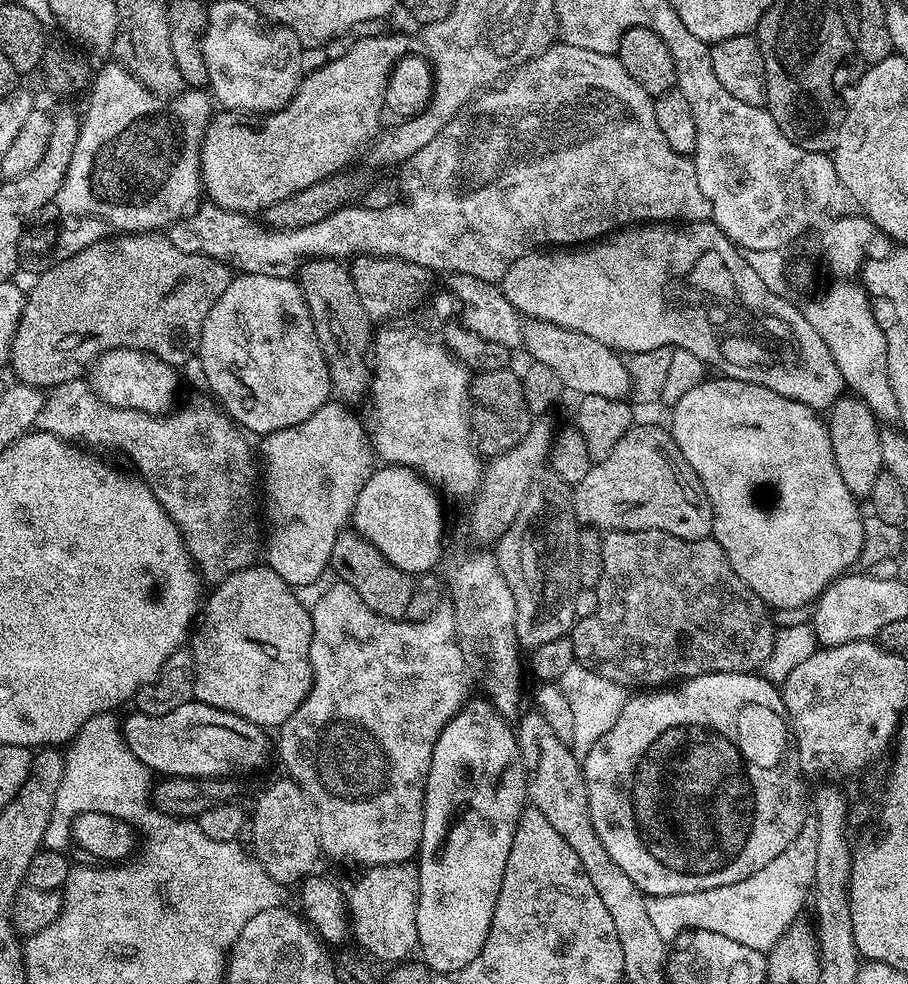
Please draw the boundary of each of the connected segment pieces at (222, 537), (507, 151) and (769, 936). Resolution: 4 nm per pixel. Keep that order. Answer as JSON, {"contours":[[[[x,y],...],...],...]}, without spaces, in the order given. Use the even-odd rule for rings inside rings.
{"contours":[[[[81,378],[47,389],[42,410],[38,410],[36,428],[69,442],[79,441],[80,437],[101,440],[126,452],[160,505],[184,533],[184,544],[200,569],[201,577],[218,585],[230,574],[257,563],[259,556],[256,555],[262,552],[262,504],[258,499],[258,464],[252,461],[254,448],[248,445],[249,437],[223,407],[208,400],[188,404],[171,414],[151,416],[138,410],[110,406],[92,391],[87,379]]],[[[563,42],[551,44],[544,51],[530,58],[511,73],[499,86],[489,87],[479,93],[461,112],[453,118],[434,139],[426,142],[418,154],[414,154],[405,164],[399,165],[398,179],[400,181],[400,199],[386,206],[386,210],[370,210],[363,206],[339,208],[330,218],[322,218],[322,222],[314,222],[314,226],[302,226],[302,230],[286,230],[278,232],[255,224],[251,215],[242,212],[222,210],[222,206],[211,202],[193,207],[190,214],[185,214],[167,229],[166,235],[178,250],[186,250],[186,254],[202,254],[212,256],[216,260],[228,261],[235,269],[244,274],[266,274],[267,276],[295,277],[301,264],[310,260],[340,260],[358,256],[383,256],[389,260],[405,260],[408,264],[416,264],[433,273],[470,274],[479,280],[493,282],[503,281],[506,270],[518,258],[528,252],[544,246],[584,246],[595,242],[617,230],[623,230],[634,224],[649,222],[704,222],[712,215],[710,202],[706,202],[706,194],[698,186],[698,174],[695,163],[689,157],[678,154],[666,142],[666,134],[658,126],[658,118],[654,118],[656,101],[646,94],[630,74],[626,74],[626,66],[616,56],[594,54],[594,50],[582,50],[582,46],[570,46]]],[[[809,818],[804,821],[798,838],[794,838],[794,842],[790,842],[790,846],[786,846],[774,862],[750,874],[750,878],[742,878],[742,882],[734,882],[730,886],[690,894],[649,896],[646,899],[646,914],[654,930],[658,930],[658,938],[665,942],[675,941],[680,933],[689,930],[714,930],[714,934],[734,938],[734,942],[742,942],[742,946],[750,946],[750,950],[767,953],[789,925],[797,921],[796,914],[804,903],[807,900],[809,903],[816,883],[814,870],[817,862],[818,826],[815,819]]]]}

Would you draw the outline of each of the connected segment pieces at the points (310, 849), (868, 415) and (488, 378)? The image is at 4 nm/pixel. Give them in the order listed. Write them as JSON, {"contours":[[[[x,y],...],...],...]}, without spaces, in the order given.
{"contours":[[[[283,779],[274,781],[257,798],[256,809],[250,812],[250,848],[266,874],[270,874],[270,878],[285,886],[296,886],[315,869],[312,867],[315,866],[316,859],[322,856],[322,849],[314,816],[303,790],[295,780]]],[[[845,394],[827,409],[826,423],[834,450],[834,462],[838,462],[838,474],[842,474],[846,490],[850,490],[850,494],[857,498],[871,497],[874,482],[878,482],[881,472],[884,471],[880,441],[881,421],[865,400]]],[[[508,368],[493,372],[477,372],[468,385],[470,397],[470,428],[474,433],[474,448],[481,457],[499,456],[510,450],[530,430],[534,422],[533,409],[528,408],[523,396],[521,377]]]]}

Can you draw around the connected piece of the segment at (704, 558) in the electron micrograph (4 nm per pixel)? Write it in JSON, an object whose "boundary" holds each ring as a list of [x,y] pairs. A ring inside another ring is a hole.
{"boundary":[[[638,530],[627,535],[605,531],[603,537],[605,549],[613,548],[616,556],[605,554],[602,558],[602,578],[595,588],[596,612],[572,625],[570,639],[579,667],[589,668],[629,690],[641,686],[656,690],[660,688],[656,680],[668,686],[719,672],[755,673],[763,665],[777,633],[768,617],[770,609],[734,574],[716,539],[683,540],[658,530]]]}

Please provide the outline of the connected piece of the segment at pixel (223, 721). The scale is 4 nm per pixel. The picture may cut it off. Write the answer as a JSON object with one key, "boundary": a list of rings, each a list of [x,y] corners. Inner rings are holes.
{"boundary":[[[193,698],[178,710],[170,710],[170,714],[161,716],[144,716],[133,711],[132,716],[123,717],[122,731],[126,746],[144,763],[148,771],[164,778],[193,778],[192,776],[240,776],[243,772],[256,772],[268,764],[268,755],[273,755],[274,744],[268,741],[269,733],[259,728],[254,722],[242,718],[238,714],[230,714],[226,710],[218,710],[214,706],[201,704]]]}

